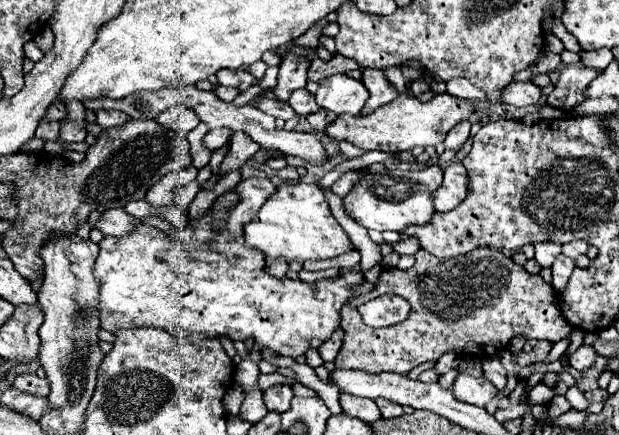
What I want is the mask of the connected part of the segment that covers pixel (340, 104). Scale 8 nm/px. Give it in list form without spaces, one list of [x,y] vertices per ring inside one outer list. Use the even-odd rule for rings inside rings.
[[[333,74],[319,82],[317,90],[317,104],[323,110],[331,110],[335,114],[361,114],[361,108],[365,106],[369,98],[367,88],[361,80],[353,80],[345,74]]]

